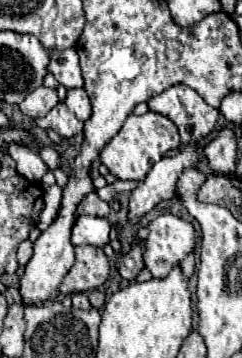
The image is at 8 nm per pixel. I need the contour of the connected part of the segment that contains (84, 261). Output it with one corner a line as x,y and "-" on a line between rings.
77,246
75,264
61,282
63,294
75,294
99,288
109,276
109,262
97,246

